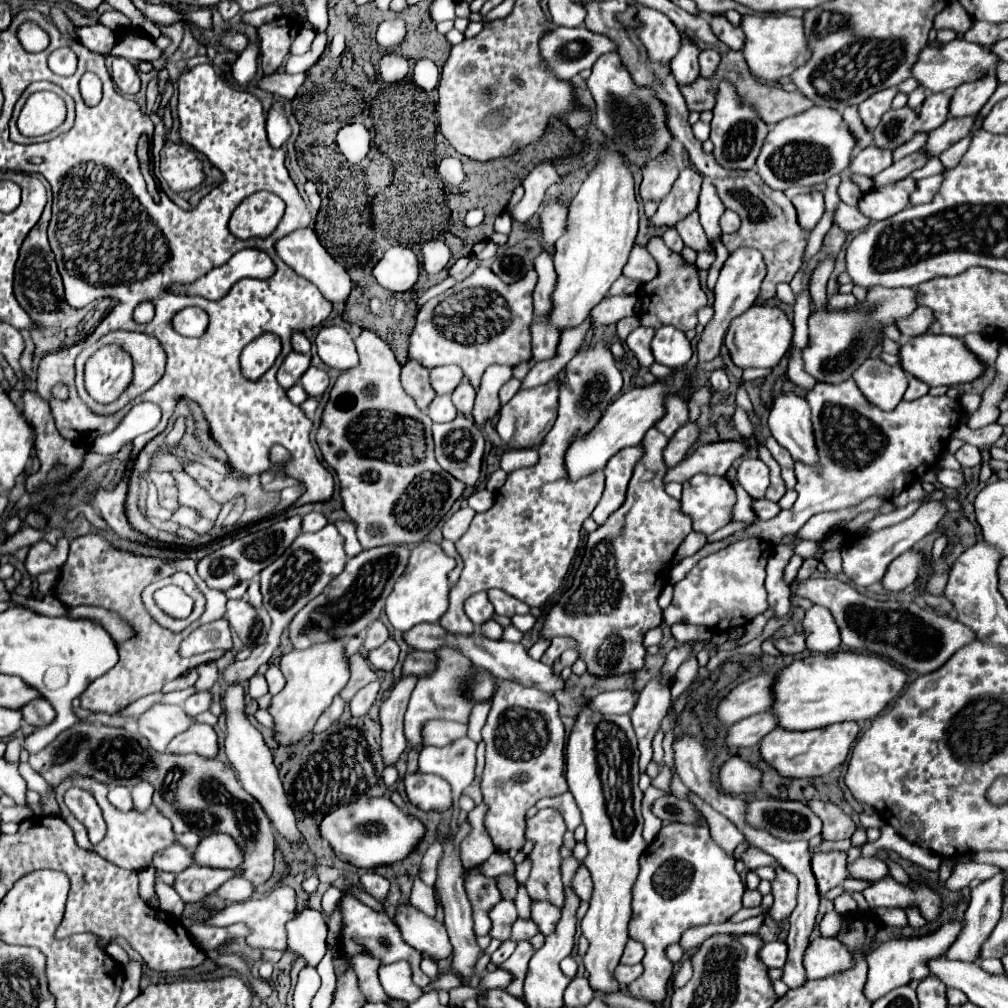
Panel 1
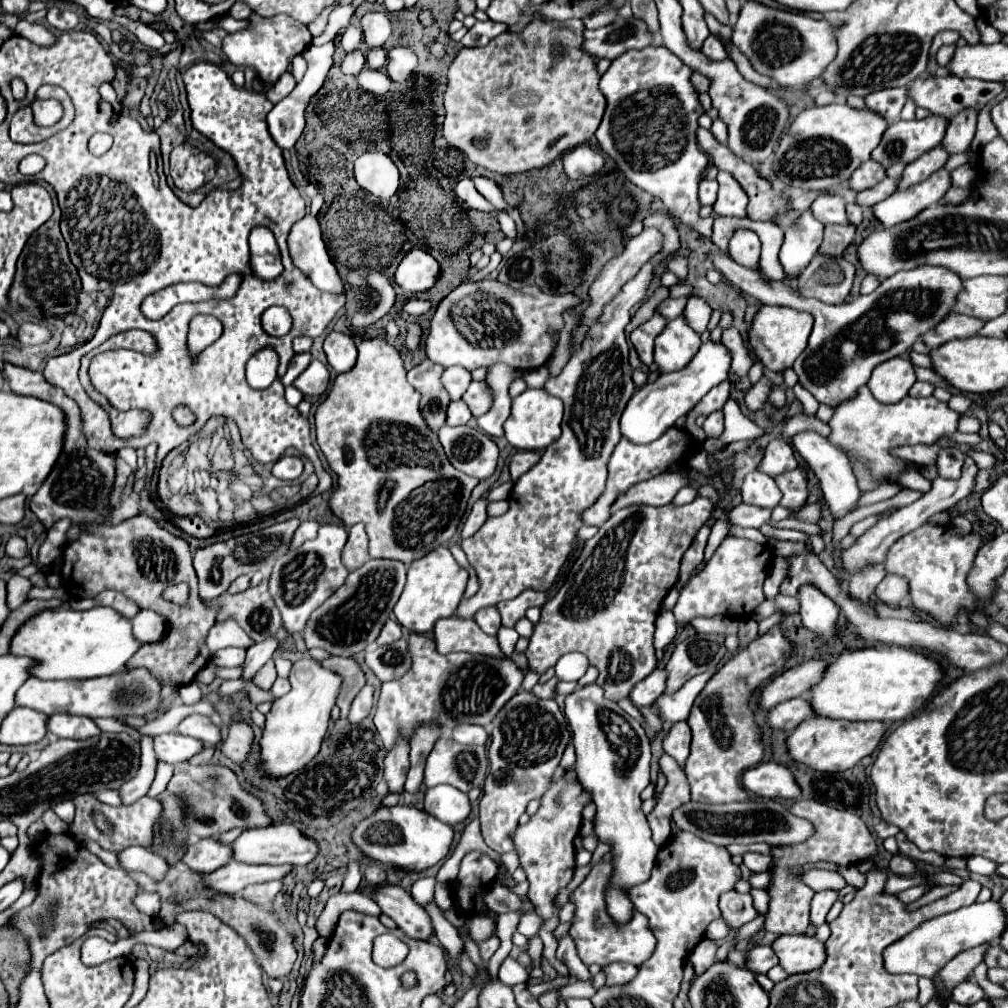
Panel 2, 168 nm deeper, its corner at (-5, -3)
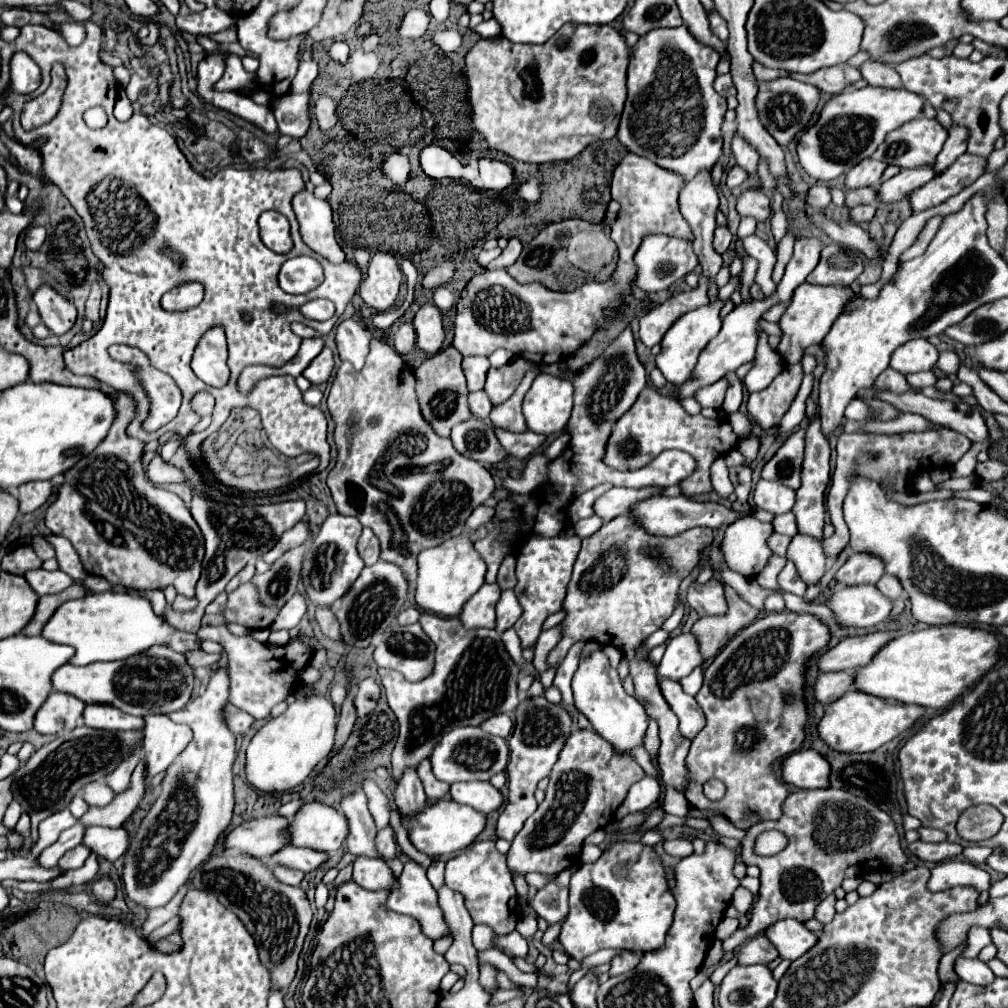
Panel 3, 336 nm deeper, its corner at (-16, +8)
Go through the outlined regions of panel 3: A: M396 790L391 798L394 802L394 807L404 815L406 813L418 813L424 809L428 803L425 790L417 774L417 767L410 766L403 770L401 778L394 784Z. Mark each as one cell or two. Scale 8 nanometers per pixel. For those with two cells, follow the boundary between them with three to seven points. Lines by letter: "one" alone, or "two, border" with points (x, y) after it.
A: one

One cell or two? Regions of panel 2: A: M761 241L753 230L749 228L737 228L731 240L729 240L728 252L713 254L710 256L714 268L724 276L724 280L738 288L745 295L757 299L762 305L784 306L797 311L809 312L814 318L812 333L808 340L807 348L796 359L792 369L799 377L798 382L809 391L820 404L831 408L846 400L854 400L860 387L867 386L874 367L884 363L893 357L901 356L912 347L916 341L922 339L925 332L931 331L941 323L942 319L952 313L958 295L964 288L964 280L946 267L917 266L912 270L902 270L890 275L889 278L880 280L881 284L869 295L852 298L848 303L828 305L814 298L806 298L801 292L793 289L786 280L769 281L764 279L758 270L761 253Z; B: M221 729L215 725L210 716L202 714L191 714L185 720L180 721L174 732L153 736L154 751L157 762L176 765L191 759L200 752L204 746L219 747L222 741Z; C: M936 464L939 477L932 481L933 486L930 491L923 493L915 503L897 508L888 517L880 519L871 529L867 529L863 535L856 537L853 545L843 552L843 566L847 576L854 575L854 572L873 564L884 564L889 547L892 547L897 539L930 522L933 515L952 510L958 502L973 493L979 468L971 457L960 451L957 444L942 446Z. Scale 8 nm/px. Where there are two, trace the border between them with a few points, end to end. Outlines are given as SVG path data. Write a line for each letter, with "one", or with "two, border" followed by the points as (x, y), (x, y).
A: two, border (728, 252), (741, 265), (757, 270)
B: two, border (174, 731), (193, 736), (204, 745)
C: two, border (966, 456), (958, 478), (939, 476)

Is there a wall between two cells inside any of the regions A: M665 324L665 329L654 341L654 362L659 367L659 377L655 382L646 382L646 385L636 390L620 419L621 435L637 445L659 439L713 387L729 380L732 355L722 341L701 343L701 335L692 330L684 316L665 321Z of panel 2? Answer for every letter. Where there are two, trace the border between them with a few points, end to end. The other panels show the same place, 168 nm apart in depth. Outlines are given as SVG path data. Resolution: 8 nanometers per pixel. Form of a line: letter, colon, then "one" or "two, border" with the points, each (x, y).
A: two, border (702, 343), (685, 366), (678, 370), (659, 374)

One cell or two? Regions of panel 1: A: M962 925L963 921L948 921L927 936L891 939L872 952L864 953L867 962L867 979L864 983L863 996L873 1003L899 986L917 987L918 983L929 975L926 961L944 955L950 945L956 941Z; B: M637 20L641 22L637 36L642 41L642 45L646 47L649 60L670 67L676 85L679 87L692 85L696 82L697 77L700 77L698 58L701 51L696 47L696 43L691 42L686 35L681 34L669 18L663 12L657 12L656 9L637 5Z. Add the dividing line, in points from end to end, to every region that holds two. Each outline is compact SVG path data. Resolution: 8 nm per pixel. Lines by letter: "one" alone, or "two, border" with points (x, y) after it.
A: one
B: two, border (681, 34), (681, 45), (671, 58), (669, 66)

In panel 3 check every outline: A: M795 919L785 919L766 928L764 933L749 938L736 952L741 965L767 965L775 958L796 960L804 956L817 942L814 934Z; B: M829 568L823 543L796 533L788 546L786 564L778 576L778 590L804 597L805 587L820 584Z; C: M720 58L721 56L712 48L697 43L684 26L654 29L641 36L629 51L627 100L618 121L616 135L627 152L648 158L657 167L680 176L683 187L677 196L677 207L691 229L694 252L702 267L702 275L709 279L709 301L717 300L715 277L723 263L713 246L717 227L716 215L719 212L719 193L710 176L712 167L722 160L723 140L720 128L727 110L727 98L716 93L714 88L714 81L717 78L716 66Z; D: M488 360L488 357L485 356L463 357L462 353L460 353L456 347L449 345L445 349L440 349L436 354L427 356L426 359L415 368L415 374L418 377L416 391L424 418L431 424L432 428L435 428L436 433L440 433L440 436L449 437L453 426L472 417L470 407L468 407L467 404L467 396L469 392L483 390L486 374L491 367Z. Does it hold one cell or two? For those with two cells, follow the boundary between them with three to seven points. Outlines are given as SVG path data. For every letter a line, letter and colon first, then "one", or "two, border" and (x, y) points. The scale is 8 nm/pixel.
A: two, border (764, 933), (777, 949), (779, 956)
B: two, border (787, 559), (793, 563), (799, 577), (806, 585)
C: two, border (709, 171), (700, 171), (683, 185)
D: two, border (463, 357), (460, 360), (460, 367), (469, 391)

